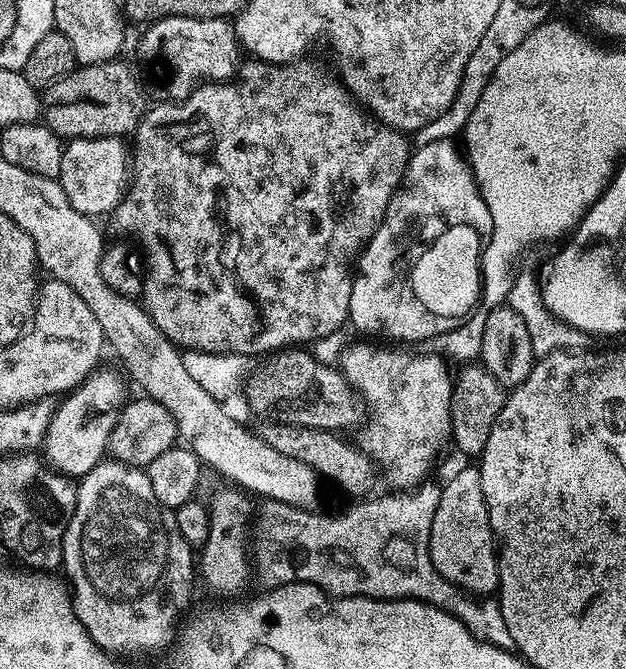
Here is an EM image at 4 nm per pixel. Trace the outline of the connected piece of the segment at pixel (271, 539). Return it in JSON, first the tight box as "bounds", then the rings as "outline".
{"bounds":[254,483,514,649],"outline":[[[421,483],[419,486],[411,490],[400,490],[395,494],[397,496],[380,496],[377,500],[373,498],[365,499],[363,502],[356,502],[353,508],[348,508],[345,512],[340,512],[337,516],[327,516],[326,513],[316,513],[316,510],[303,510],[294,508],[286,511],[281,507],[273,507],[273,512],[268,518],[269,524],[264,528],[264,537],[261,538],[260,544],[264,547],[264,560],[255,561],[254,568],[258,573],[258,580],[265,585],[265,589],[271,590],[281,588],[284,584],[317,584],[323,592],[330,596],[369,596],[375,600],[424,600],[427,604],[438,606],[442,610],[446,610],[450,614],[454,614],[463,624],[470,630],[470,634],[474,634],[480,640],[487,640],[489,644],[498,646],[499,648],[514,649],[514,638],[510,638],[510,630],[506,626],[506,621],[502,619],[502,610],[500,609],[500,601],[496,598],[480,598],[469,594],[464,589],[459,588],[456,584],[451,584],[446,578],[442,578],[442,574],[438,574],[438,570],[434,570],[434,562],[430,558],[430,550],[428,543],[430,542],[430,526],[434,522],[434,514],[438,510],[438,502],[440,501],[441,485]]]}

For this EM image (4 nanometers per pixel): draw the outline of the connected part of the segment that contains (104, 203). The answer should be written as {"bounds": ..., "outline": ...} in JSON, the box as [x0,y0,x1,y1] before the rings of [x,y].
{"bounds":[59,136,130,218],"outline":[[[81,136],[64,144],[59,182],[74,210],[93,218],[115,213],[130,187],[130,148],[119,136]]]}

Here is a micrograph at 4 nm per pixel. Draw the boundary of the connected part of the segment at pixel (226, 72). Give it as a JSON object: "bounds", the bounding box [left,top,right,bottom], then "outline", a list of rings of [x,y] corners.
{"bounds":[140,16,242,101],"outline":[[[161,16],[151,24],[153,25],[140,40],[140,52],[160,71],[160,76],[168,87],[169,101],[185,100],[195,88],[202,84],[223,84],[237,75],[235,72],[240,68],[242,47],[240,40],[236,37],[236,25],[231,19]]]}

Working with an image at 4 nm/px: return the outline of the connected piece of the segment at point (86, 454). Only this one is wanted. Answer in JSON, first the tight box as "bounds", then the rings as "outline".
{"bounds":[42,367,130,478],"outline":[[[101,367],[99,370],[93,372],[91,376],[85,379],[84,383],[79,384],[73,391],[67,393],[66,398],[59,401],[56,412],[52,416],[52,421],[49,422],[48,432],[44,436],[44,441],[42,445],[42,456],[43,459],[46,461],[47,467],[54,472],[59,473],[61,476],[67,476],[69,478],[82,478],[87,472],[89,472],[90,470],[94,470],[94,466],[96,464],[99,464],[101,460],[105,459],[106,453],[109,451],[110,448],[110,436],[109,433],[106,431],[106,424],[104,428],[104,420],[102,417],[100,417],[100,415],[102,415],[104,412],[104,416],[106,419],[108,419],[108,422],[115,421],[118,414],[124,411],[124,405],[127,404],[130,399],[130,393],[128,393],[128,388],[130,389],[129,381],[125,379],[123,375],[121,375],[122,377],[120,377],[118,373],[111,372],[111,370],[108,368],[103,368],[104,367]]]}

